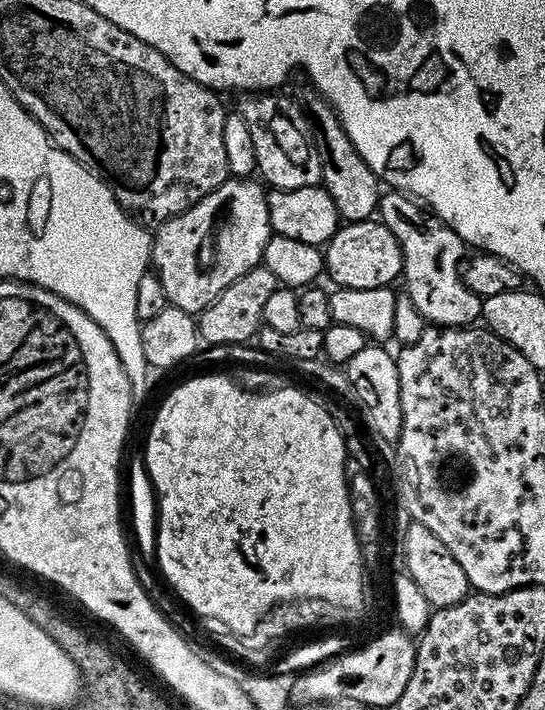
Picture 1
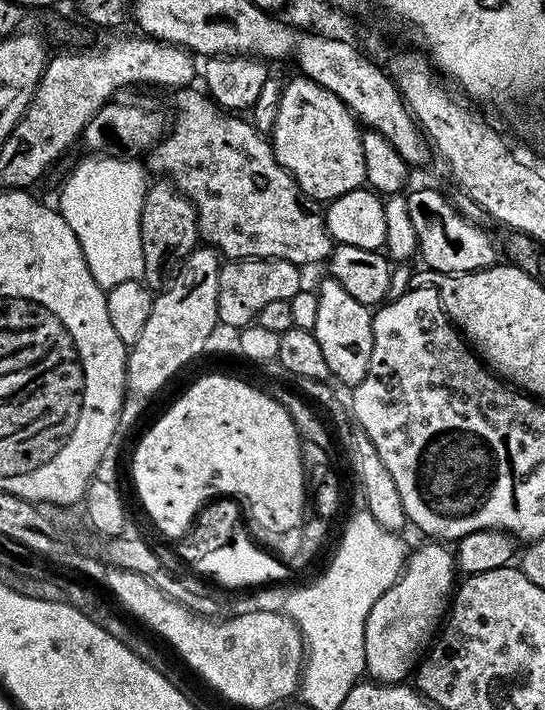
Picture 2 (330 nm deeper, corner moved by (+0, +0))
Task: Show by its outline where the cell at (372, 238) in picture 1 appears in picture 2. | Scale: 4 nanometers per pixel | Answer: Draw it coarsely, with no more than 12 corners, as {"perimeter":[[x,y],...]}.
{"perimeter":[[436,188],[409,191],[419,259],[434,272],[497,263],[496,244]]}

